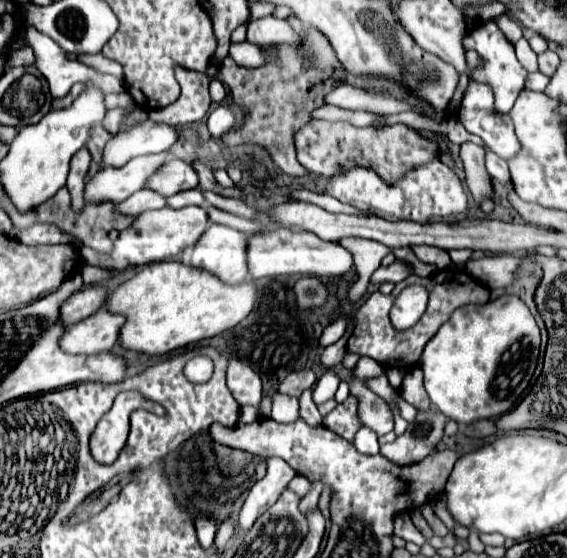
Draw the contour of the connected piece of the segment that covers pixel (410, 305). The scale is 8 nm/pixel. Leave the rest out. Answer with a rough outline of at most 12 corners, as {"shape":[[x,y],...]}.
{"shape":[[406,287],[390,311],[398,331],[414,327],[427,308],[428,292]]}

